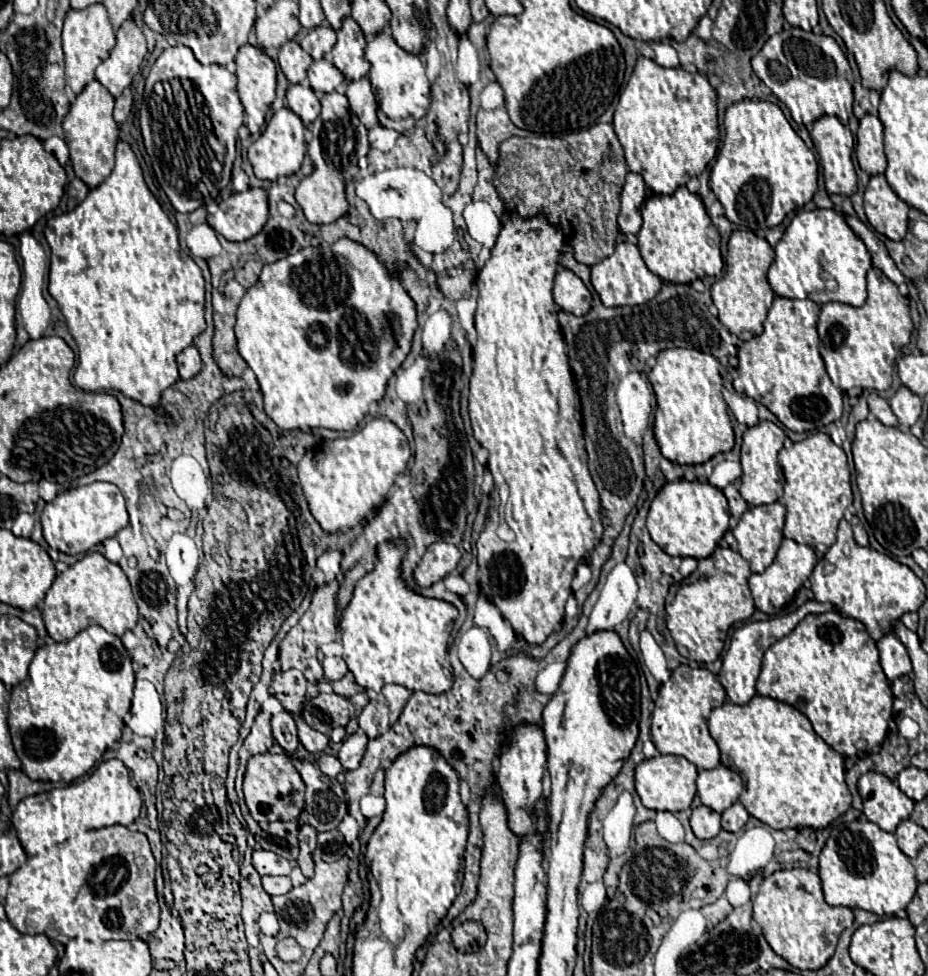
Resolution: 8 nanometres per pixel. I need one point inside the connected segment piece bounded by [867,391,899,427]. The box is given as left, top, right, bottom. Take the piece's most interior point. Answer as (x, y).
(879, 407)

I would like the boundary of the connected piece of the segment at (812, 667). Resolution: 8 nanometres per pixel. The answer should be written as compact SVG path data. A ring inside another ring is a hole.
M839 611L821 615L807 615L789 635L775 641L763 657L763 669L757 679L757 693L779 701L785 701L809 717L815 733L827 741L843 757L859 753L857 743L865 741L865 751L879 747L889 731L889 719L893 717L893 693L887 685L887 677L879 665L879 651L869 637L865 625L853 617L845 617Z

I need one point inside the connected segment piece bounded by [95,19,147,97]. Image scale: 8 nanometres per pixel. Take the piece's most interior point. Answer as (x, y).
(116, 72)

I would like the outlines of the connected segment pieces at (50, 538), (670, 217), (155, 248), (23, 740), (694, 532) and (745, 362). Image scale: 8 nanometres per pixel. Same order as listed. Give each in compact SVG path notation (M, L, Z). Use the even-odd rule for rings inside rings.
M97 481L57 495L51 503L45 505L41 525L43 525L43 537L47 539L49 547L63 551L67 555L77 555L89 551L91 547L103 543L107 537L113 537L119 529L127 527L129 515L125 509L125 499L117 489L117 485Z
M687 187L671 195L651 195L641 207L643 225L637 233L639 251L647 267L669 283L691 283L705 275L721 277L723 259L719 249L719 231L713 227L703 201Z
M117 141L117 151L115 151L115 167L111 171L111 175L97 185L95 189L89 191L89 195L73 209L67 211L63 215L51 217L47 221L45 227L45 239L51 247L51 273L49 273L49 293L51 297L59 303L61 313L67 319L67 327L69 333L75 337L77 347L79 347L79 367L75 369L75 383L77 387L81 387L83 391L111 391L111 389L119 389L121 393L125 393L127 397L139 401L141 405L147 407L157 407L161 393L173 385L179 379L179 371L177 371L177 361L175 355L179 351L183 351L185 347L189 347L193 343L193 339L205 331L205 319L203 319L203 297L205 297L205 281L201 275L201 269L195 265L195 261L185 255L179 247L179 239L177 239L177 227L175 223L167 217L167 213L161 209L161 205L157 203L155 195L149 191L141 165L133 153L133 149L125 143L125 141Z
M99 625L83 629L71 641L39 647L29 665L27 679L13 687L9 701L9 729L23 771L35 781L53 783L71 783L87 775L101 755L121 739L125 713L130 710L133 699L133 685L135 675L127 649L117 635Z
M671 481L665 483L655 499L651 501L651 509L647 515L647 529L653 541L673 557L709 557L719 539L729 529L729 505L717 487L701 481Z
M775 297L763 323L763 333L745 341L737 351L738 377L733 381L734 389L763 403L795 433L815 433L837 421L843 411L841 389L829 381L819 355L817 313L815 301Z

